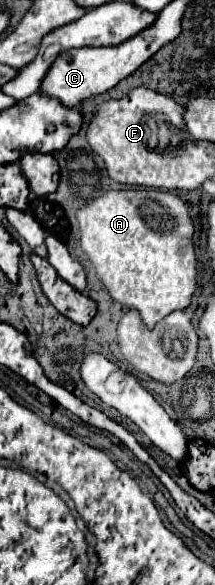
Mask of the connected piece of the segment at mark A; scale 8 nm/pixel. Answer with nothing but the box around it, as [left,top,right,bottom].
[77,191,197,329]

